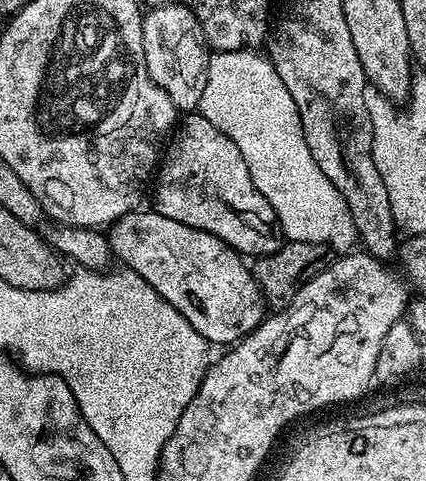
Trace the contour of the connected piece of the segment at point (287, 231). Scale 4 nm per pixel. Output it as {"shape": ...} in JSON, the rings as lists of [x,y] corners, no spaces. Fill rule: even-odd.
{"shape":[[[256,49],[212,51],[208,56],[206,89],[202,89],[198,111],[206,117],[206,121],[210,121],[210,125],[214,125],[214,129],[226,133],[226,137],[238,145],[238,153],[242,153],[242,161],[246,161],[246,169],[250,169],[254,185],[274,209],[285,240],[327,243],[333,252],[347,252],[353,246],[350,225],[342,223],[342,207],[334,207],[338,201],[330,195],[334,190],[332,183],[318,177],[296,179],[292,173],[268,173],[260,169],[260,155],[264,153],[260,151],[260,103],[266,101],[266,93],[282,93],[282,77],[278,77],[267,54]],[[326,191],[332,201],[326,201]]]}

